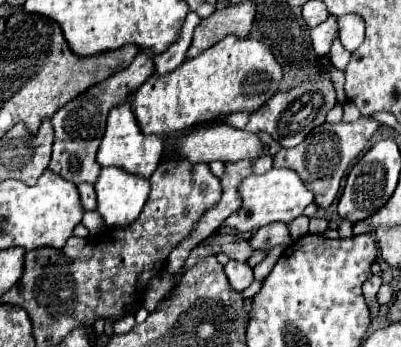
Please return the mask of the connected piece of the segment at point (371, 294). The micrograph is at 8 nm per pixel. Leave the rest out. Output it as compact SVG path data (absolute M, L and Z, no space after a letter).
M371 274L369 280L363 284L363 296L365 296L367 304L369 304L371 316L375 316L377 314L377 308L379 308L379 304L375 302L375 294L377 294L379 286L381 286L381 276L377 276L377 274Z

